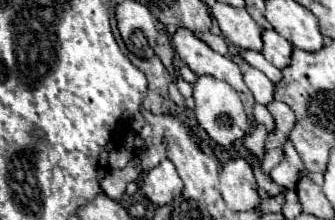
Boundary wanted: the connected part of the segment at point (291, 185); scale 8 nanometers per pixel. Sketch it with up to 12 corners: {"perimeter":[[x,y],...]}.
{"perimeter":[[289,139],[284,162],[272,168],[270,178],[286,190],[296,188],[302,160]]}

